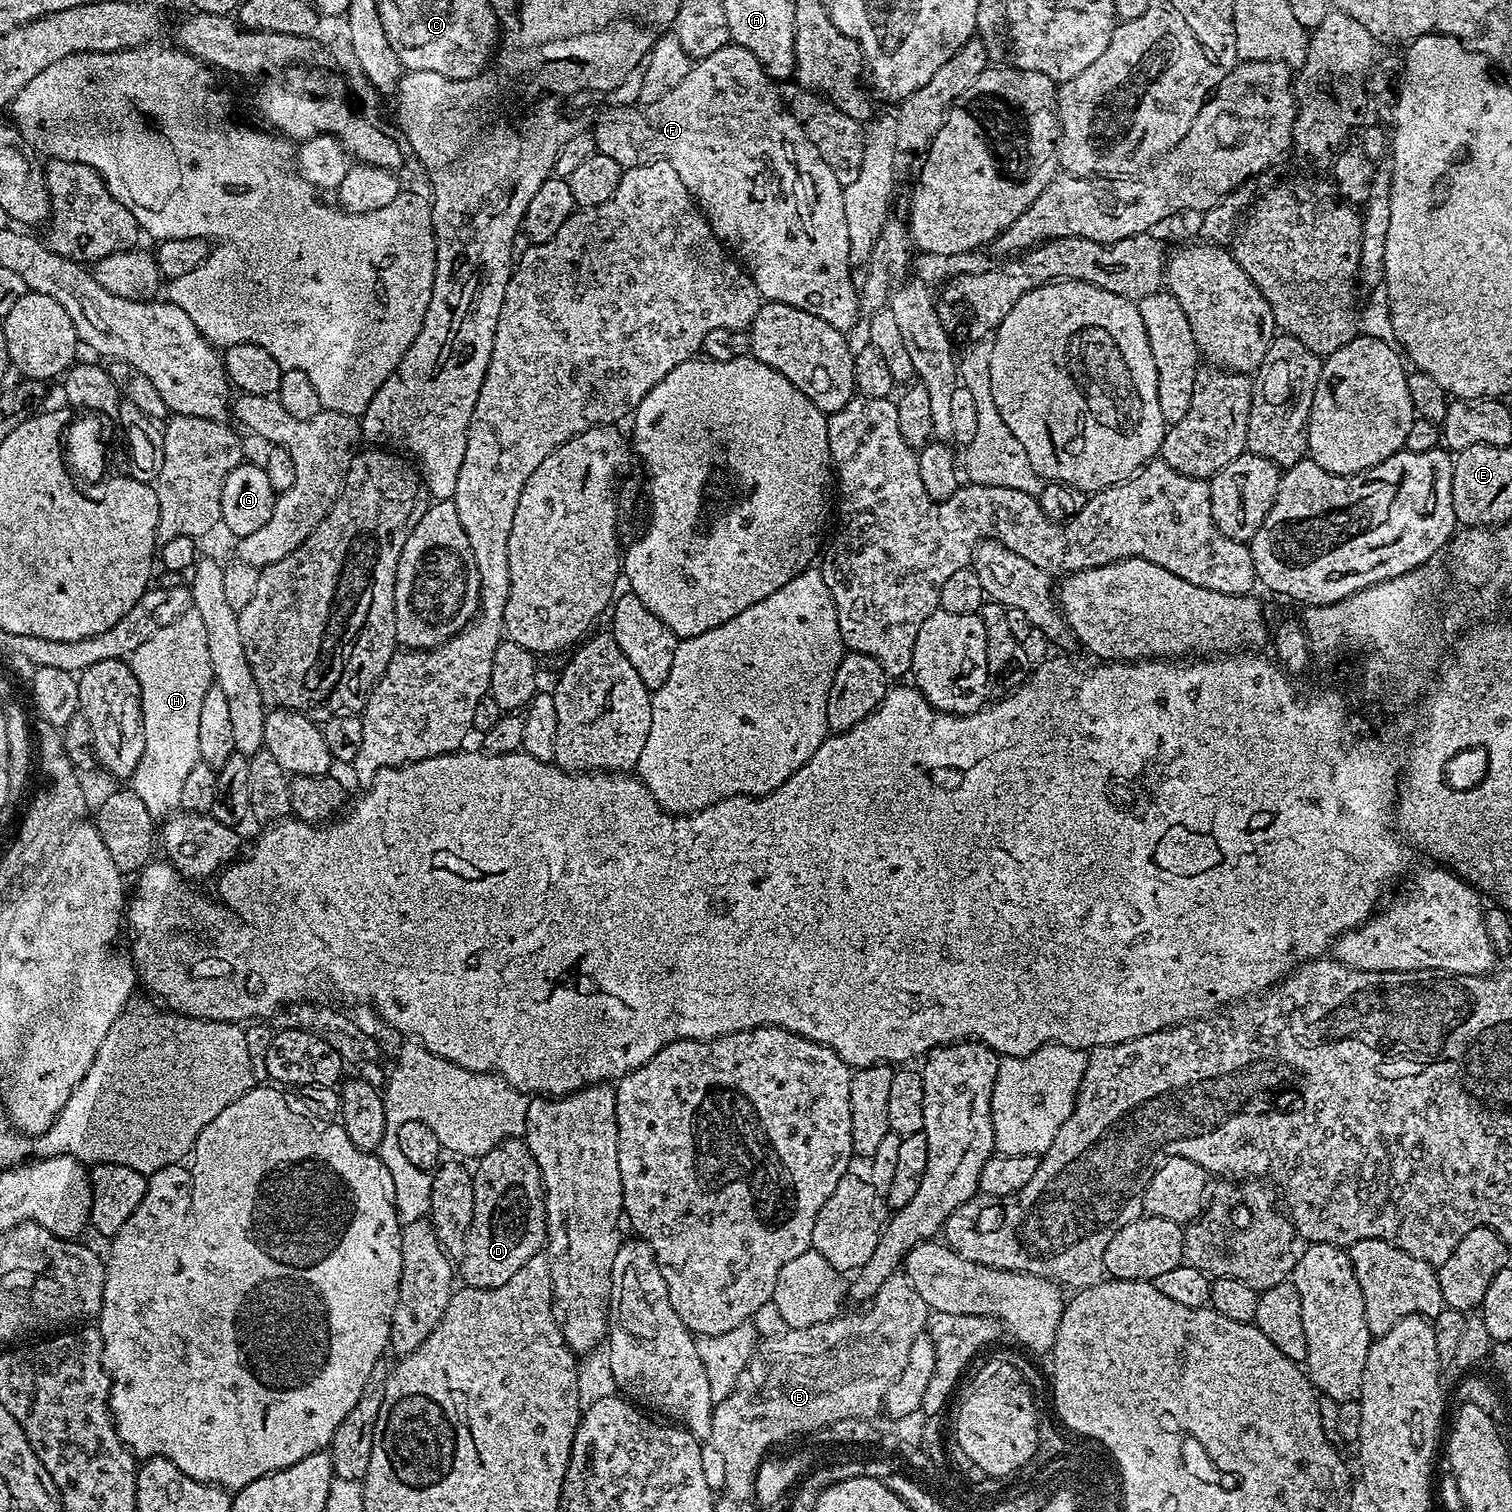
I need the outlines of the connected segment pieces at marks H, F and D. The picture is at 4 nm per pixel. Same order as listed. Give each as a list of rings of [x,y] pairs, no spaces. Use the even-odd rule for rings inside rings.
[[[195,610],[184,611],[174,618],[168,626],[162,626],[158,634],[146,638],[134,650],[130,657],[132,673],[138,678],[140,687],[140,709],[144,719],[144,741],[142,757],[130,777],[130,786],[145,803],[146,810],[153,819],[160,820],[179,809],[182,798],[183,783],[187,775],[200,762],[198,754],[198,717],[202,711],[202,698],[206,698],[206,690],[213,687],[213,675],[210,653],[206,644],[206,631],[202,618]]]
[[[729,42],[724,48],[715,50],[714,54],[710,54],[709,57],[697,59],[680,83],[674,86],[668,94],[663,95],[658,102],[652,105],[626,108],[605,107],[605,112],[597,118],[596,128],[591,129],[591,134],[596,143],[597,152],[606,154],[606,158],[614,158],[614,162],[618,162],[622,170],[633,168],[649,160],[670,162],[670,166],[674,166],[674,171],[678,173],[678,178],[682,178],[682,186],[686,186],[686,190],[696,201],[696,207],[708,219],[708,225],[711,226],[713,234],[719,238],[725,249],[735,253],[739,263],[752,277],[756,289],[760,291],[765,301],[806,310],[806,314],[814,314],[814,318],[822,318],[830,322],[830,326],[834,326],[839,332],[848,334],[855,326],[860,312],[862,313],[862,300],[858,295],[857,281],[855,284],[851,274],[848,273],[850,271],[850,234],[846,231],[846,210],[842,206],[844,190],[840,187],[838,178],[834,178],[830,166],[822,162],[822,154],[814,150],[814,142],[806,138],[802,126],[792,116],[791,107],[785,101],[784,104],[780,101],[776,88],[777,85],[764,73],[764,68],[758,62],[758,58],[754,58],[750,50]]]
[[[523,1139],[503,1140],[494,1150],[479,1157],[475,1165],[474,1182],[474,1218],[466,1234],[464,1257],[458,1261],[458,1272],[464,1275],[463,1283],[469,1288],[497,1288],[502,1282],[510,1282],[530,1258],[541,1255],[548,1239],[546,1206],[544,1205],[544,1183],[538,1170],[538,1162],[530,1154]]]

